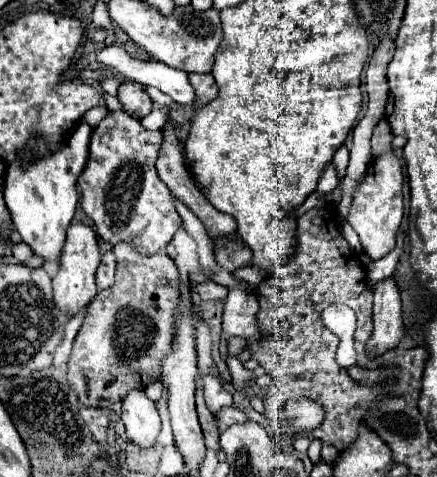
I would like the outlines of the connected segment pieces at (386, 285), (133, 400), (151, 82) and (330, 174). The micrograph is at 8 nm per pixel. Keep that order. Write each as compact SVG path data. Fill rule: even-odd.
M392 278L382 280L374 288L374 332L366 344L366 354L376 358L396 348L404 338L400 290Z
M132 390L122 400L122 422L128 440L138 448L152 448L160 432L160 416L144 390Z
M114 44L110 48L104 48L102 52L96 52L96 58L108 68L118 70L122 76L126 76L132 82L142 82L142 86L154 86L162 90L176 104L192 106L196 98L194 88L186 78L186 72L158 60L138 60L132 54L128 54L124 44Z
M330 163L318 181L317 191L321 194L330 193L337 185L338 177L334 170L333 163Z

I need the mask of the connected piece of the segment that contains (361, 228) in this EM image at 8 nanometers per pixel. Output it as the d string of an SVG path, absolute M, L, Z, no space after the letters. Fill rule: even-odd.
M390 150L384 152L384 156L376 156L372 164L368 164L368 172L364 174L364 180L356 186L356 192L352 192L352 204L348 212L348 222L360 236L362 248L370 258L382 258L392 250L394 236L400 228L402 216L404 216L404 196L402 196L402 164L398 156Z

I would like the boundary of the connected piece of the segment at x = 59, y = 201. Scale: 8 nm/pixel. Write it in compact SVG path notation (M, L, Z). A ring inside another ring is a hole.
M80 122L72 136L62 144L62 148L54 154L48 154L44 160L36 160L32 164L16 160L6 170L4 182L4 200L10 210L12 222L36 256L42 256L44 262L60 260L60 252L66 240L66 230L76 212L76 180L88 160L88 144L90 144L92 128L86 122Z

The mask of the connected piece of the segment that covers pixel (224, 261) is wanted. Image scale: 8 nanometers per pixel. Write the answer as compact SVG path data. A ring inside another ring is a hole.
M236 240L224 244L224 248L216 252L216 262L228 272L246 266L250 260L252 260L252 252L248 252L248 248L244 248L244 244L238 244Z

